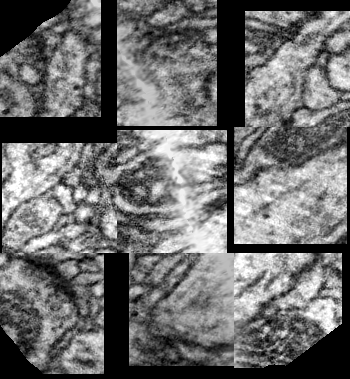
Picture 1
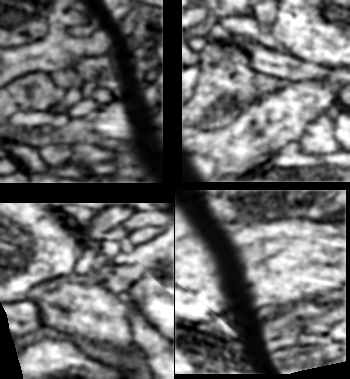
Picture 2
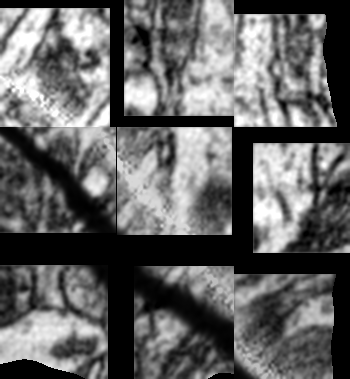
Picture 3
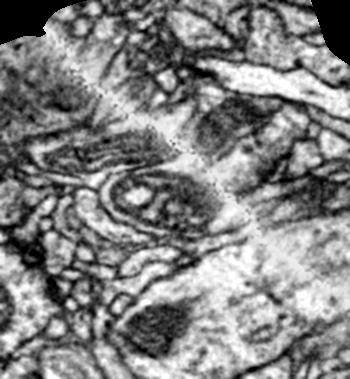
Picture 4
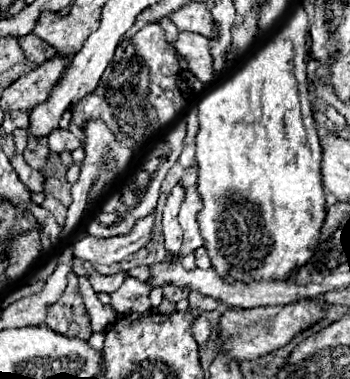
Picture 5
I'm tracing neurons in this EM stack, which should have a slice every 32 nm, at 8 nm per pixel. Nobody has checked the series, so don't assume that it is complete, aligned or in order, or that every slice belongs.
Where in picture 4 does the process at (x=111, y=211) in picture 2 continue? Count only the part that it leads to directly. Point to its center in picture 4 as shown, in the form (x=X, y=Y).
(x=79, y=292)

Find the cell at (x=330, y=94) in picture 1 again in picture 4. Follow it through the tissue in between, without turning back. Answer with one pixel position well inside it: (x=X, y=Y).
(x=304, y=155)

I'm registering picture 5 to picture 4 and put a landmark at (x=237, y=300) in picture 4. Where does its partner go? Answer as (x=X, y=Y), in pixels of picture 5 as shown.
(x=251, y=153)

